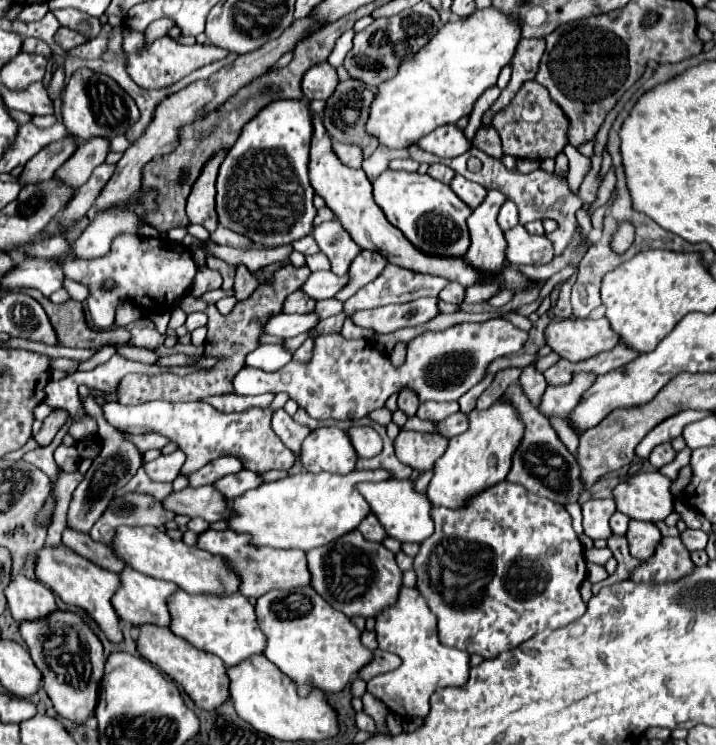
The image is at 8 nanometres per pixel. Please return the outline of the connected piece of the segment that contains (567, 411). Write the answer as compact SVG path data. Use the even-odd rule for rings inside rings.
M579 372L571 378L571 382L561 384L561 386L547 386L541 402L539 402L539 412L547 418L561 418L569 424L569 416L579 404L581 396L593 386L597 380L597 374L593 372Z

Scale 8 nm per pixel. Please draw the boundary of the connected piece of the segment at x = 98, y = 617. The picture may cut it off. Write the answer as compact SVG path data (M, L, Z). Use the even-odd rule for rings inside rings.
M63 544L57 546L57 548L41 548L37 552L35 574L37 574L39 582L43 582L55 594L59 594L59 598L65 604L71 604L71 606L77 606L77 608L85 610L97 622L97 626L103 630L103 634L113 644L123 642L123 632L119 628L119 616L117 616L117 612L115 612L115 608L111 604L111 598L115 596L115 592L121 586L119 574L95 566L93 562L85 560L83 556L75 554L71 548L67 548Z

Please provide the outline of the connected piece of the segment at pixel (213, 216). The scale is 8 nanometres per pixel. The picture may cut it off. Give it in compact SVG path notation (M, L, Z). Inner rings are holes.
M221 148L217 150L211 160L203 166L197 182L191 188L191 194L187 198L187 216L191 224L201 224L209 232L215 232L217 228L217 212L215 212L215 180L217 180L217 170L219 164L223 162L227 150Z

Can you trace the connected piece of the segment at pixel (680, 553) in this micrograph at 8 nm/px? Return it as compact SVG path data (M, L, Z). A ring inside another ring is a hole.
M665 536L657 544L651 558L643 560L637 568L633 568L629 580L631 582L675 582L695 570L691 554L683 546L679 536Z

